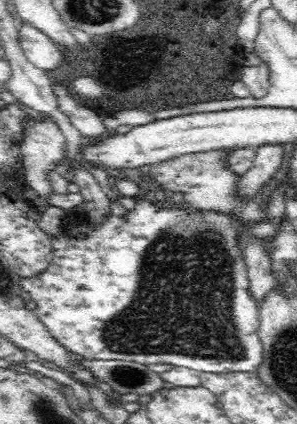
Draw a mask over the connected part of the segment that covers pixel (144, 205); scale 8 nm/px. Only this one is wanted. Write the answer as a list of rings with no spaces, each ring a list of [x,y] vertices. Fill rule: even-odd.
[[[151,196],[149,197],[137,197],[135,199],[136,204],[133,209],[127,210],[124,215],[113,215],[111,213],[105,214],[102,217],[102,220],[93,224],[91,220],[89,220],[89,216],[85,214],[84,210],[80,210],[79,212],[72,214],[65,214],[62,220],[62,224],[60,225],[59,231],[57,233],[51,234],[50,238],[52,241],[53,248],[53,259],[50,261],[49,267],[43,271],[43,273],[37,274],[35,277],[30,278],[20,278],[20,286],[24,295],[28,295],[30,300],[37,305],[37,309],[35,309],[34,313],[37,315],[37,318],[40,319],[41,323],[47,327],[49,334],[52,335],[53,339],[57,342],[61,343],[61,346],[64,346],[65,349],[69,350],[71,353],[75,353],[77,356],[80,356],[83,359],[99,359],[99,361],[115,361],[121,360],[137,362],[141,365],[173,365],[174,367],[183,367],[186,369],[193,369],[199,373],[213,373],[213,374],[227,374],[227,373],[258,373],[258,367],[261,366],[262,361],[262,341],[258,336],[258,328],[260,321],[260,310],[261,305],[259,300],[253,296],[253,292],[251,292],[251,282],[249,282],[249,272],[247,272],[247,256],[245,256],[245,252],[243,252],[243,248],[241,248],[241,244],[238,243],[238,234],[241,233],[241,227],[230,219],[229,215],[222,215],[222,213],[217,213],[215,211],[192,211],[185,210],[177,207],[165,207],[163,204],[156,202],[153,200]]]

